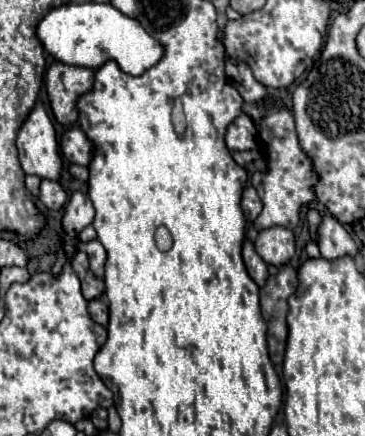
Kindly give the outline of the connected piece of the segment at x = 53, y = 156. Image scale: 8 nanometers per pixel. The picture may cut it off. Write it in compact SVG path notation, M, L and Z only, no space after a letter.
M39 102L19 130L17 148L21 168L27 176L39 176L41 180L61 178L63 160L59 156L55 128Z

